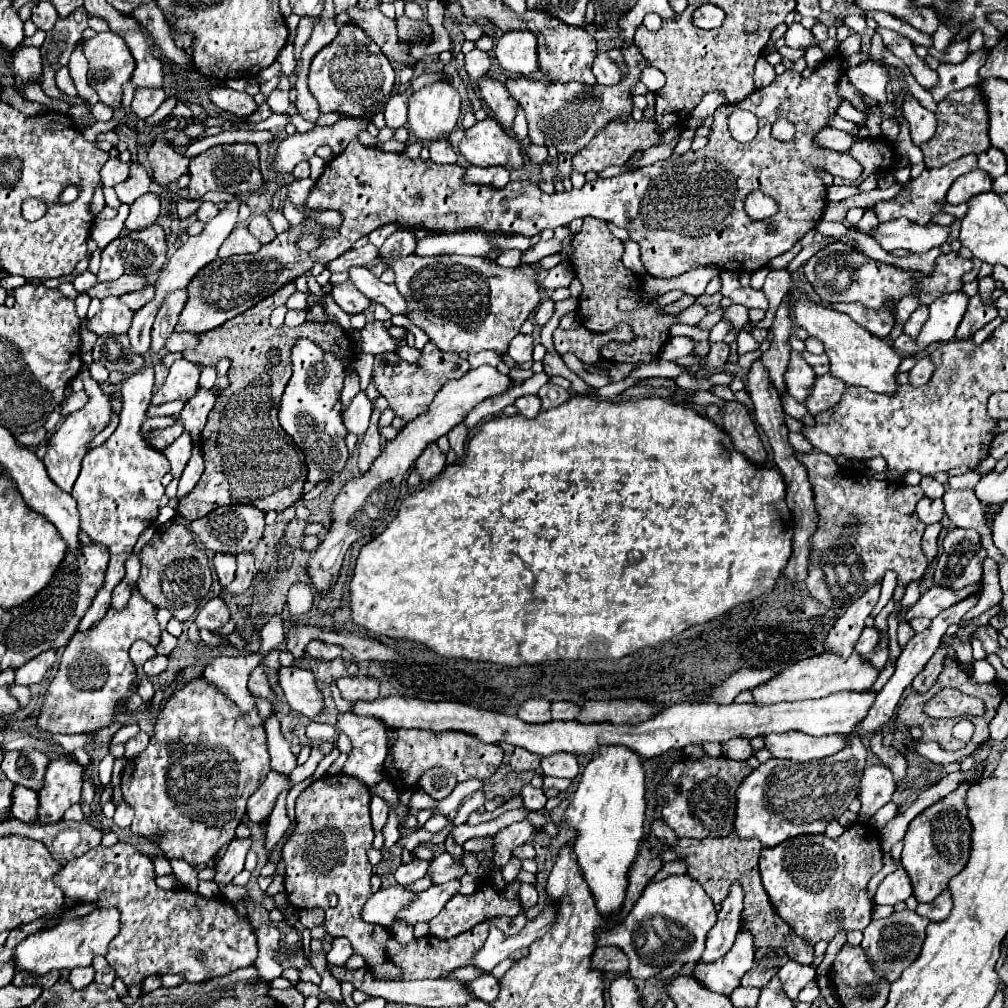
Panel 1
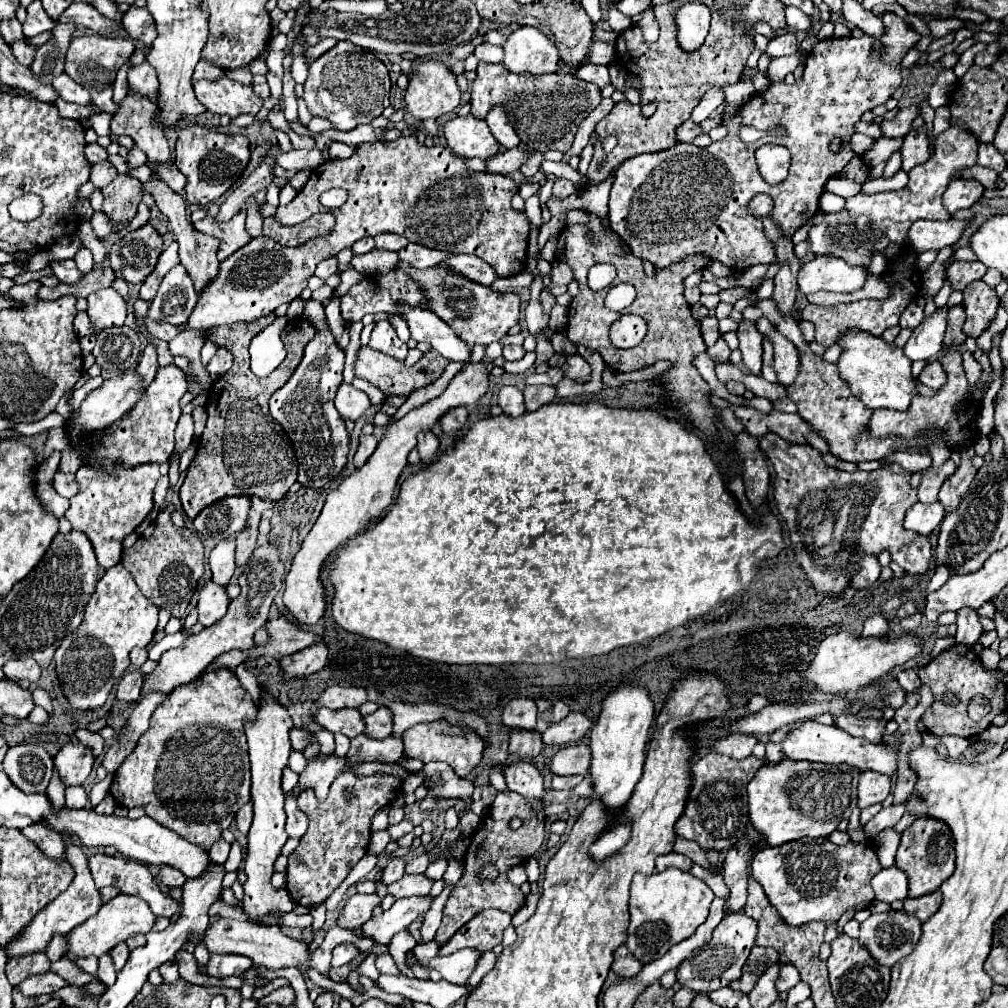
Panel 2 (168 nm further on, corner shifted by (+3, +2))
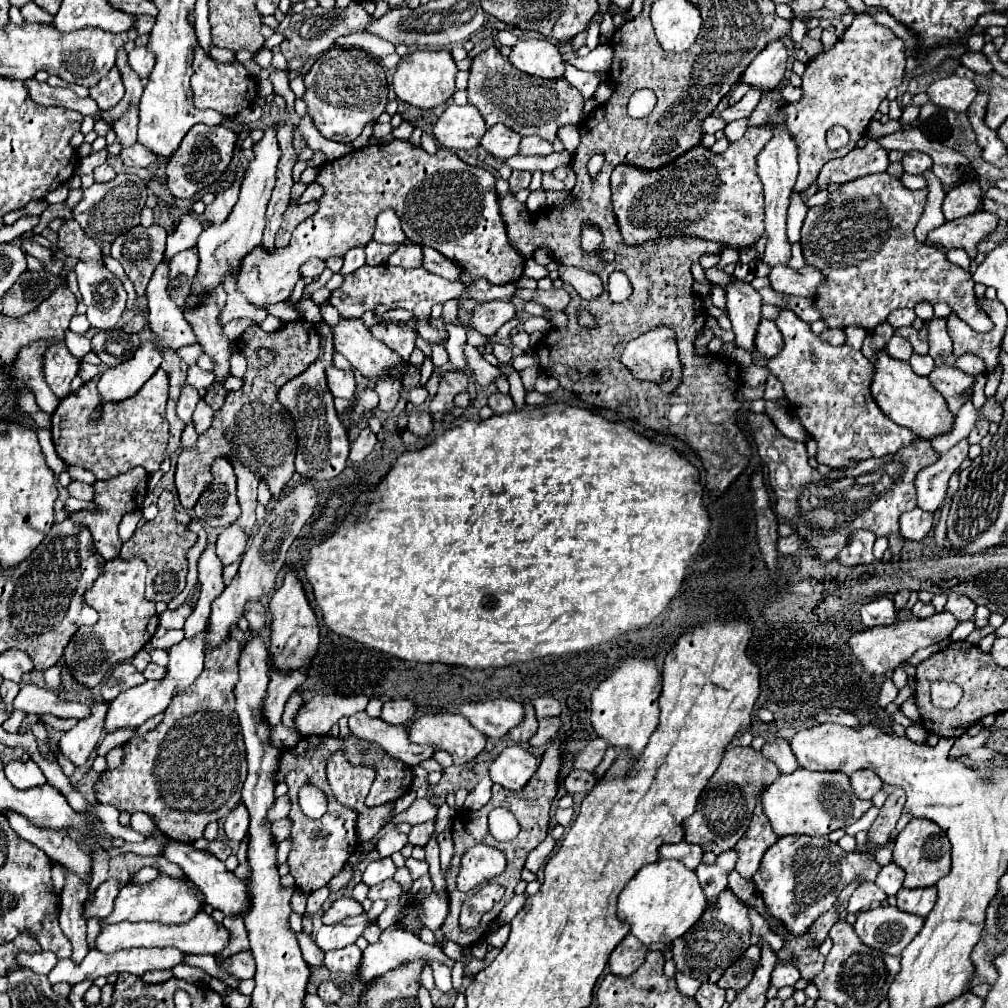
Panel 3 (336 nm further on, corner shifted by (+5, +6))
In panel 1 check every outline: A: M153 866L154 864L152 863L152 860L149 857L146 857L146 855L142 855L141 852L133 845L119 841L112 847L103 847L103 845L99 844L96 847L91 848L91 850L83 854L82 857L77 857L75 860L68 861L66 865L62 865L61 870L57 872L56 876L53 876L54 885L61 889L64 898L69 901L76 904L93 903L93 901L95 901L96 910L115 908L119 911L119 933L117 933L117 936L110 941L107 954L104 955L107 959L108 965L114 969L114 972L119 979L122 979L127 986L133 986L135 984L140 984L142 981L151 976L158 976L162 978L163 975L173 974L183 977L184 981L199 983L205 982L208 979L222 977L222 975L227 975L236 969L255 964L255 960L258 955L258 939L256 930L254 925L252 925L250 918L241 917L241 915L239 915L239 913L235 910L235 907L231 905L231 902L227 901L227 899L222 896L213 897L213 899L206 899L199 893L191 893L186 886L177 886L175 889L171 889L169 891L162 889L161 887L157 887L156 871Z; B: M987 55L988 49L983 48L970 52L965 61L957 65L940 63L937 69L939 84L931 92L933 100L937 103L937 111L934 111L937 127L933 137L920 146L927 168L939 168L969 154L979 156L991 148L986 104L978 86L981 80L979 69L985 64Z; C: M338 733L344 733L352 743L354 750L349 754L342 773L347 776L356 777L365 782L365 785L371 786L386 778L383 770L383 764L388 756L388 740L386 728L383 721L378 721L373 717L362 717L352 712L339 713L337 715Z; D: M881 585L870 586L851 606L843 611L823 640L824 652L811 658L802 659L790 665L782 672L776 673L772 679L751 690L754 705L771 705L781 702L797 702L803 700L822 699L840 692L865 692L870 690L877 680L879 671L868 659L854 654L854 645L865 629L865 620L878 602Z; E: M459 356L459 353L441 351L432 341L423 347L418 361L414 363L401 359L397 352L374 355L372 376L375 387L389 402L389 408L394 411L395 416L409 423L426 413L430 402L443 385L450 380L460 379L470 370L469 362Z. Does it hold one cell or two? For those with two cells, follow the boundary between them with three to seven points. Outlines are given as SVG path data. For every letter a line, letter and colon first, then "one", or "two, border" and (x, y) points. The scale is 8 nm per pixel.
A: one
B: two, border (977, 84), (953, 90), (937, 103)
C: one
D: two, border (824, 652), (833, 652), (841, 657), (853, 654)
E: one

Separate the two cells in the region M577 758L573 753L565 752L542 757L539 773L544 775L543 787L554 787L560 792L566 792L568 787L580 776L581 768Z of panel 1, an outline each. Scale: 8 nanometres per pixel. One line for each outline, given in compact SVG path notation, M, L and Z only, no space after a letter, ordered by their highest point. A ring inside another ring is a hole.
M554 753L547 757L542 757L539 764L539 773L544 776L558 777L577 781L581 768L578 757L573 753Z
M544 776L543 778L543 787L554 787L554 789L559 789L560 792L566 792L568 787L573 783L574 781L564 778L558 778L558 777L550 777L550 776Z

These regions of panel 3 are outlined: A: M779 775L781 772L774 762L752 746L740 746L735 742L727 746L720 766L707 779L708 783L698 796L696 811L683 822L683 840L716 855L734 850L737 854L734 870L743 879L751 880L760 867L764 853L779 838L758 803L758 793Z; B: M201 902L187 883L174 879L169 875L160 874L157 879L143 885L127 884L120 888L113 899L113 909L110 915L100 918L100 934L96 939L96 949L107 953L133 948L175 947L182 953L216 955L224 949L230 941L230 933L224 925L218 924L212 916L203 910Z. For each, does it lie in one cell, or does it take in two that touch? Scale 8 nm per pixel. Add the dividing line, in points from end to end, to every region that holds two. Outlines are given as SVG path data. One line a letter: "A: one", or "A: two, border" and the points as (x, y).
A: two, border (758, 803), (752, 811), (747, 828), (736, 841), (732, 847), (733, 849)
B: two, border (202, 910), (189, 920), (181, 923), (120, 921), (102, 928)

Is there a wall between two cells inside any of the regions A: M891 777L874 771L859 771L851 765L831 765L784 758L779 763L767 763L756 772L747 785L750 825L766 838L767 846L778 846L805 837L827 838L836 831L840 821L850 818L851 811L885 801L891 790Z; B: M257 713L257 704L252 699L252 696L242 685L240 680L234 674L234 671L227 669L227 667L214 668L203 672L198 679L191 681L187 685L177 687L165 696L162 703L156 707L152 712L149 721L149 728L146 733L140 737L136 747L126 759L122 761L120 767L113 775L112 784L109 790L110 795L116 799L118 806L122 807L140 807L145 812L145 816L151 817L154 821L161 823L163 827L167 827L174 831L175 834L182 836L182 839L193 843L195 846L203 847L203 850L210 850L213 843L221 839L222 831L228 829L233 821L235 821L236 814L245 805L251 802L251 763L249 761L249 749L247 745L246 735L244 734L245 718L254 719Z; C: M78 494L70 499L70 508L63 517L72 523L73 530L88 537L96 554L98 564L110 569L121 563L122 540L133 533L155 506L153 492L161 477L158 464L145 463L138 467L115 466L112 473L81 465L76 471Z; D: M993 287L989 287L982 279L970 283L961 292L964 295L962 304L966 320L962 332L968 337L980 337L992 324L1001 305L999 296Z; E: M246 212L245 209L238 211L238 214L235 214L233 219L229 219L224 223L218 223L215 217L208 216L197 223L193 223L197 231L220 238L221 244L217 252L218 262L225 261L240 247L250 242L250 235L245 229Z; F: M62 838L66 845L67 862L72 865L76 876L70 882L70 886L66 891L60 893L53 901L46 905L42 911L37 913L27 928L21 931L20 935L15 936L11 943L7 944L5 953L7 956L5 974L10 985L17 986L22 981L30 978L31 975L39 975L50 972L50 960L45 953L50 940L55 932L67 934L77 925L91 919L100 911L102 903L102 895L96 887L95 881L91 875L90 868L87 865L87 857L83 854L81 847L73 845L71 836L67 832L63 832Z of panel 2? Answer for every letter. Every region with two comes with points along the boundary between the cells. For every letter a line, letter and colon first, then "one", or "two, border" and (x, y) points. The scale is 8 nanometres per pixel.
A: two, border (861, 772), (858, 775), (856, 785), (857, 805)
B: one
C: one
D: one
E: one
F: two, border (44, 951), (38, 950), (7, 957)

